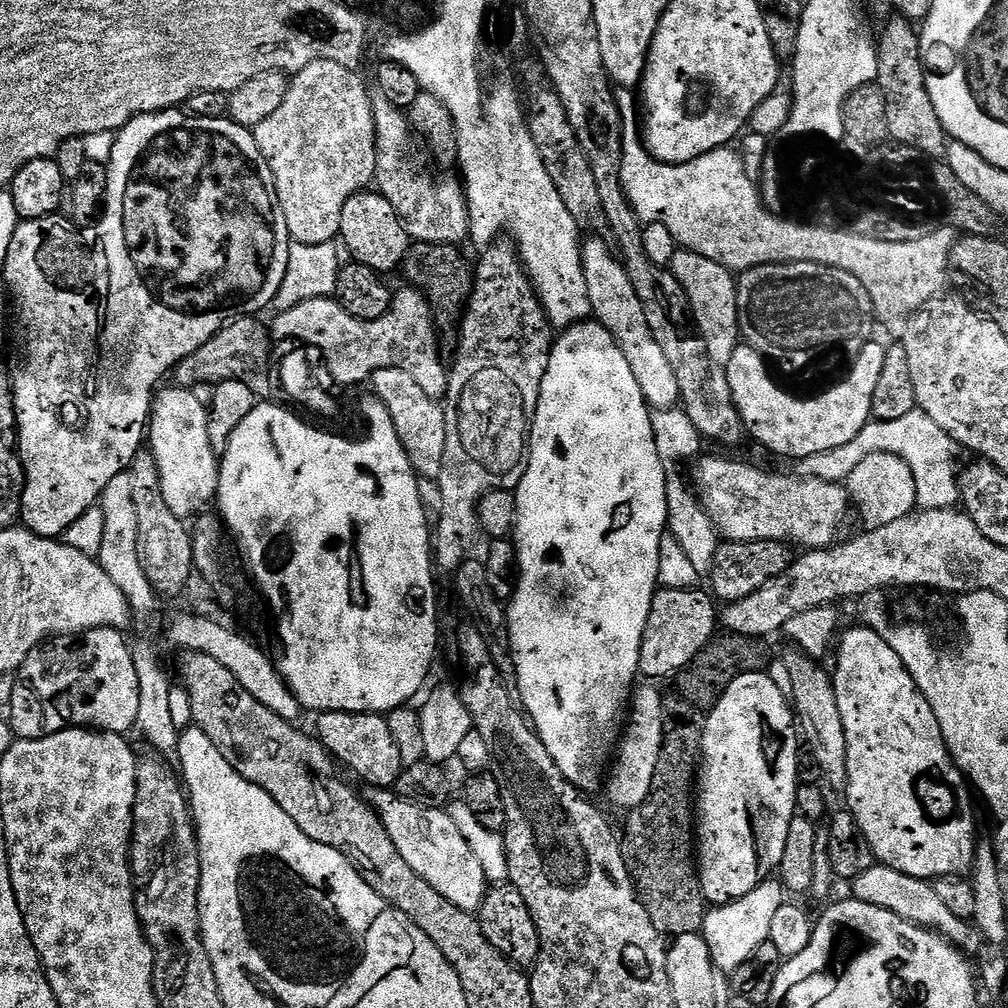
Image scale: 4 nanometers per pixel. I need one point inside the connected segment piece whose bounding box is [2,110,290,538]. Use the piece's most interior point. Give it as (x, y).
(190, 238)

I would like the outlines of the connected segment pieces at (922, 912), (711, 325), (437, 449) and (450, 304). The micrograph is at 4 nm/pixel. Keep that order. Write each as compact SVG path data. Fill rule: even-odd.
M876 862L872 868L858 874L850 880L851 895L855 899L866 902L870 906L878 906L882 910L890 910L890 914L898 914L906 922L916 924L920 928L929 928L940 936L946 937L965 954L979 953L982 947L982 937L974 923L958 918L934 894L931 883L918 878L910 878L910 874L902 874L885 864Z
M687 250L676 251L670 271L686 294L696 330L704 340L710 362L715 364L717 369L727 369L730 354L742 340L736 305L737 277L732 269L710 258L702 258L702 254L694 254Z
M383 368L372 373L370 385L376 393L375 399L386 406L398 432L398 442L412 463L412 471L417 477L435 481L442 470L442 454L446 448L446 422L443 407L433 397L426 394L410 374L397 368Z
M413 243L404 256L402 273L409 285L416 291L422 292L428 300L428 305L432 308L432 321L436 324L436 335L440 346L440 361L445 366L451 365L454 359L456 345L458 343L458 325L467 309L468 301L472 294L474 283L474 268L471 263L464 261L461 249L455 244L421 244Z

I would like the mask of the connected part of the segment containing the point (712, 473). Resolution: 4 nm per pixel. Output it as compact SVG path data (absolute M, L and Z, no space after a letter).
M708 456L696 468L696 486L701 507L707 512L709 522L725 541L778 540L789 545L801 544L801 549L831 548L837 543L836 535L850 513L847 487L834 481L820 481L814 477L771 476L752 464L740 460L723 460L720 456Z

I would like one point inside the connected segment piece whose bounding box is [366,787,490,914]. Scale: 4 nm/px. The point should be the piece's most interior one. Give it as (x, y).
(430, 844)

